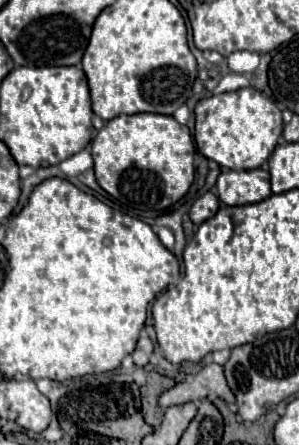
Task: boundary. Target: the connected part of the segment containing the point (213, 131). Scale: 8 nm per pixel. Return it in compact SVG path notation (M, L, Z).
M242 88L218 96L202 98L196 108L194 140L198 152L208 160L218 162L230 170L254 170L260 168L272 154L282 134L282 112L278 106L254 88Z

